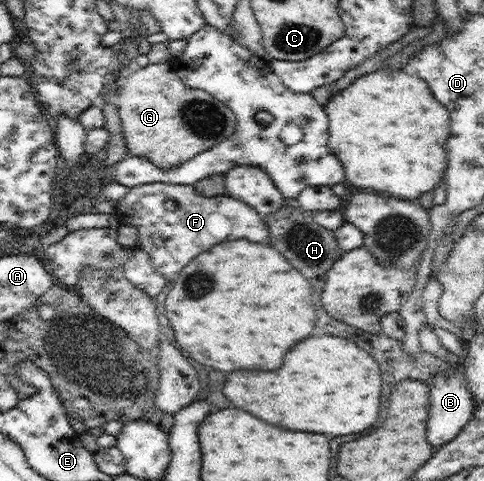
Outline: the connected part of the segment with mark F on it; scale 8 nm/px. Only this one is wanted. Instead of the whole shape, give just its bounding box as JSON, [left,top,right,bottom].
[114,182,269,284]

